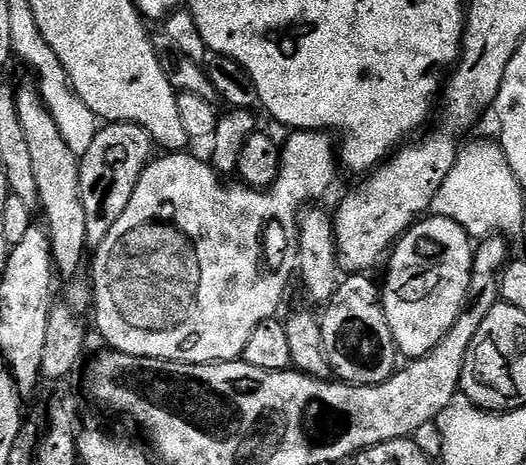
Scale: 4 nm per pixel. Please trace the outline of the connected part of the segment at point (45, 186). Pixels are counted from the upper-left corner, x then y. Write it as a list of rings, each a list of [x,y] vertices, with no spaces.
[[[36,85],[25,86],[23,88],[20,87],[20,89],[17,90],[17,115],[23,124],[23,136],[27,136],[27,149],[31,151],[31,161],[33,163],[33,167],[35,167],[35,184],[39,184],[39,200],[41,201],[39,210],[40,213],[45,213],[43,225],[45,229],[49,231],[49,239],[51,240],[51,248],[53,249],[53,261],[55,263],[56,273],[60,275],[60,277],[62,274],[65,278],[73,278],[80,272],[81,265],[83,265],[84,262],[86,265],[87,262],[87,254],[85,258],[85,253],[87,253],[87,219],[85,217],[85,213],[83,213],[83,200],[79,196],[79,168],[81,167],[79,155],[75,153],[75,151],[67,144],[67,140],[63,140],[61,129],[57,127],[55,120],[51,116],[51,112],[47,107],[45,107],[45,102],[41,98],[41,91]]]

